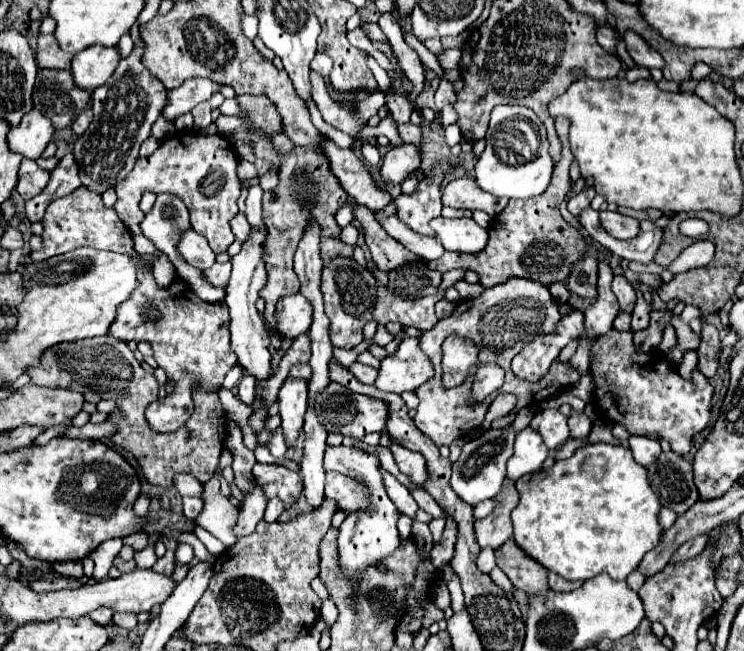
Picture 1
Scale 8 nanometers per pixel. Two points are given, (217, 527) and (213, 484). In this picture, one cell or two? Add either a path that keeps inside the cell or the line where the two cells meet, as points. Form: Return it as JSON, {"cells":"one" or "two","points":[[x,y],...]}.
{"cells":"one","points":[[217,506]]}

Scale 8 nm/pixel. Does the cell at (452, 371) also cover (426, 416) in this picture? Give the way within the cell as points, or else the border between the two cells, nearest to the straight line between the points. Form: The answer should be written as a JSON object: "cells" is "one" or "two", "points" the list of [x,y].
{"cells":"two","points":[[440,363],[442,370],[441,382],[445,388],[451,389],[460,386],[473,374]]}

